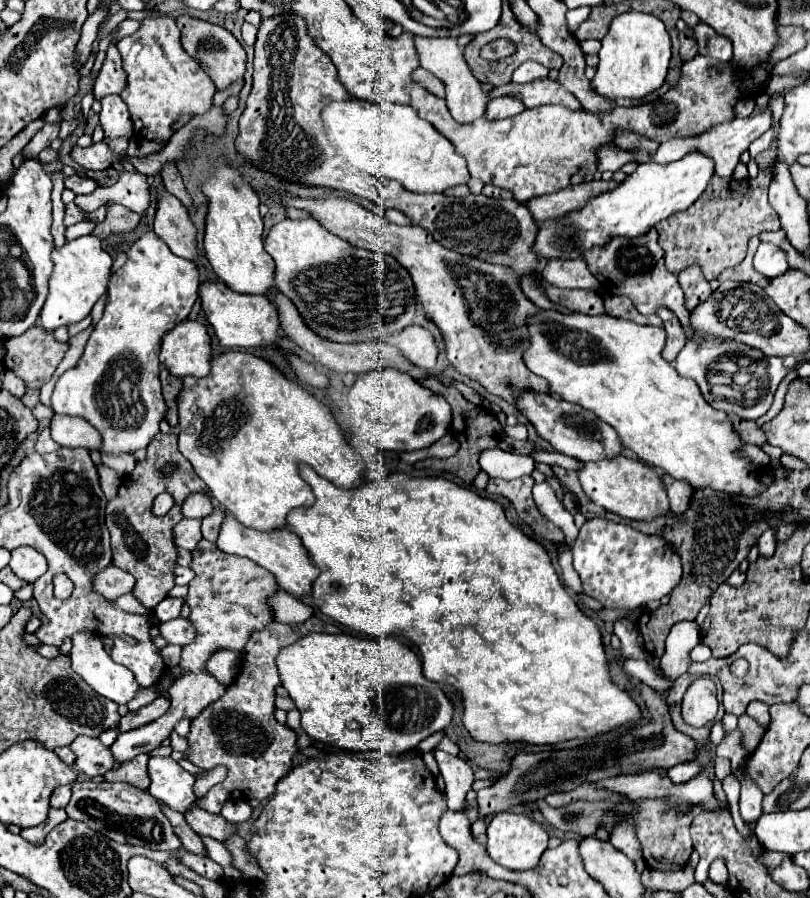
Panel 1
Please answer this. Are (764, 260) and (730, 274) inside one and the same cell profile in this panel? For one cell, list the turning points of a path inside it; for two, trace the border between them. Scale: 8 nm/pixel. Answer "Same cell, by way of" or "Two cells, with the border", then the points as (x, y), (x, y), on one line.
Two cells, with the border (761, 242), (755, 253), (753, 265), (760, 274), (769, 279)

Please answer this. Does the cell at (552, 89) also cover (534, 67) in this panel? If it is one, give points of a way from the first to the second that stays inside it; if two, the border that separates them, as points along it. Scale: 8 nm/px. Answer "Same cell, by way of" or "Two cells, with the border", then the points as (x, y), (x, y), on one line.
Two cells, with the border (511, 81), (515, 82), (516, 84), (527, 84), (528, 82), (535, 82), (540, 78), (548, 77)

